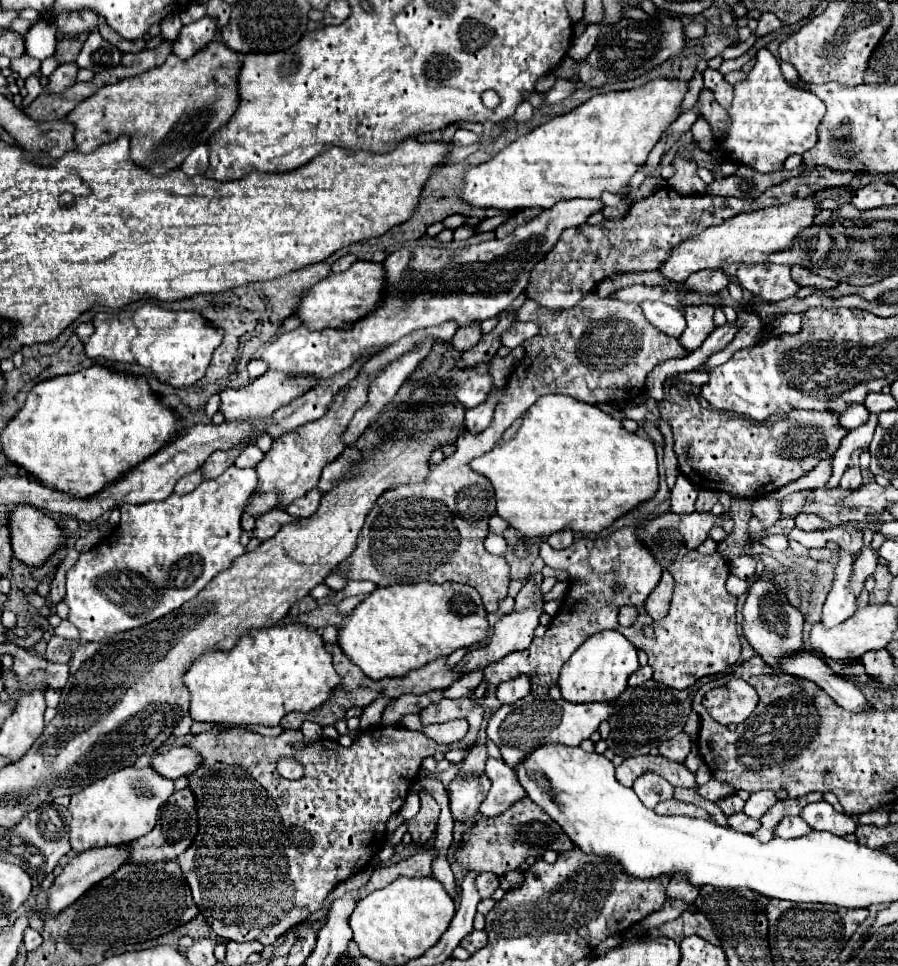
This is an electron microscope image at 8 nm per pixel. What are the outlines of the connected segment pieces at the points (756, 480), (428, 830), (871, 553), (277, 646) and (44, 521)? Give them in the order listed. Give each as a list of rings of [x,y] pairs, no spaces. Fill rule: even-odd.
[[[677,382],[671,388],[669,400],[659,402],[659,412],[661,412],[661,418],[667,420],[671,426],[681,474],[699,490],[721,490],[721,492],[729,492],[737,496],[759,498],[767,492],[779,490],[781,486],[805,476],[809,470],[817,466],[819,460],[823,458],[831,460],[841,438],[847,434],[847,430],[843,430],[837,424],[837,416],[833,412],[795,410],[793,416],[771,416],[769,420],[755,422],[745,416],[716,410],[707,400],[699,400],[699,396],[687,396],[687,400],[683,400],[683,396],[675,392],[675,388],[695,388],[695,386]]]
[[[421,790],[419,798],[421,798],[421,810],[419,810],[419,814],[415,818],[405,820],[405,826],[407,826],[407,832],[411,834],[411,838],[415,842],[427,842],[427,838],[437,828],[439,804],[435,802],[435,798],[427,790]]]
[[[863,546],[859,556],[857,556],[857,562],[855,562],[855,576],[853,576],[853,592],[859,594],[863,590],[863,580],[875,572],[875,566],[877,566],[877,552],[871,548],[871,546]]]
[[[287,624],[249,632],[231,652],[203,656],[183,676],[183,684],[191,694],[189,714],[195,722],[277,726],[289,712],[319,708],[339,684],[339,674],[333,670],[331,654],[315,630],[303,624]]]
[[[29,504],[9,506],[7,528],[13,554],[29,566],[41,566],[65,542],[59,524]]]

